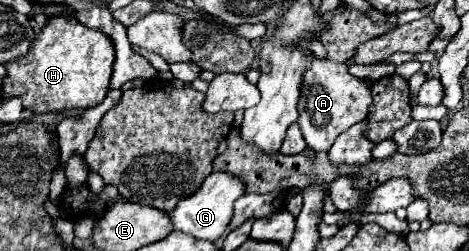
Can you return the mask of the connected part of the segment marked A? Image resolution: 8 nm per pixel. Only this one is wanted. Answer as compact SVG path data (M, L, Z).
M311 59L311 67L305 71L301 99L299 99L299 127L307 145L313 151L329 151L331 143L347 131L351 125L363 121L371 105L371 87L353 75L345 63L335 63L329 59Z

